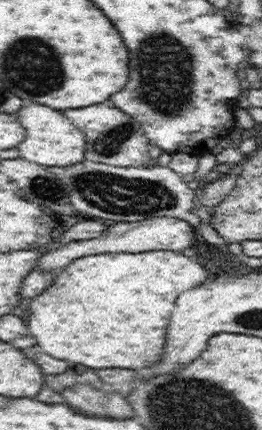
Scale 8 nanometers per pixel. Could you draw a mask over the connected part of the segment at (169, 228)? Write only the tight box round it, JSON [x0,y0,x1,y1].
[37,217,196,271]

